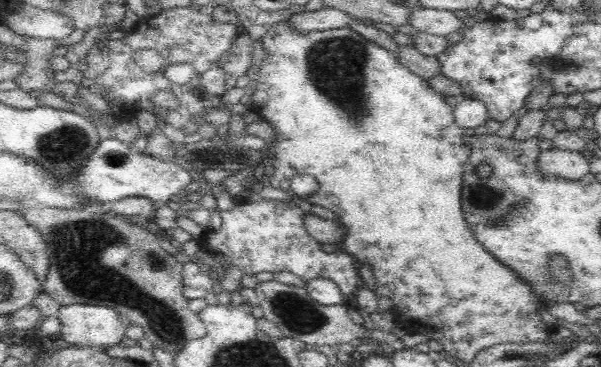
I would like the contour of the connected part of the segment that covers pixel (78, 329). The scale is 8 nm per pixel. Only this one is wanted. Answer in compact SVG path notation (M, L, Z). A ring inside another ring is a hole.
M68 304L60 306L57 318L62 327L57 337L71 346L103 346L110 348L121 342L125 334L120 314L108 306L92 304Z

